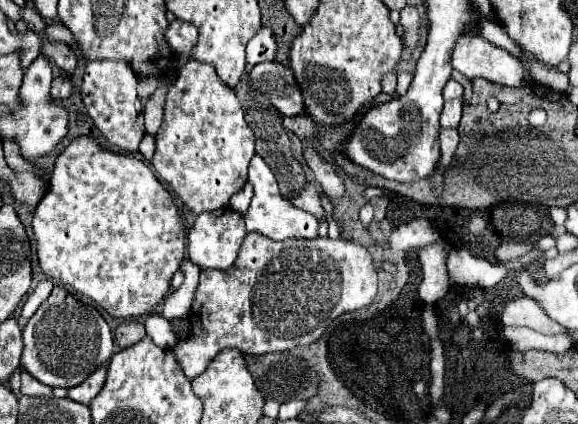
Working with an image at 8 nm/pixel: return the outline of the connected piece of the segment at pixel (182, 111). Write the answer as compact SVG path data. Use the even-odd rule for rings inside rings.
M190 60L172 86L168 86L164 100L164 122L156 134L156 152L150 164L164 182L170 184L174 194L184 206L194 212L218 210L228 206L228 200L240 192L248 180L248 164L254 156L254 134L244 120L244 110L236 98L236 90L226 86L216 74L212 64Z

